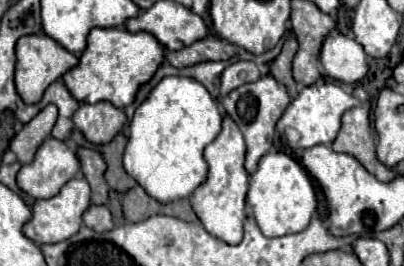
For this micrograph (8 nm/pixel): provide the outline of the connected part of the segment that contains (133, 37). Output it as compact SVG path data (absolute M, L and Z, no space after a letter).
M93 28L87 36L87 48L83 50L79 64L63 74L63 84L71 92L71 96L81 104L95 104L101 100L111 102L115 108L125 108L133 102L141 84L149 82L155 70L163 62L163 46L155 40L155 36L147 36L147 32L127 32L123 28Z

